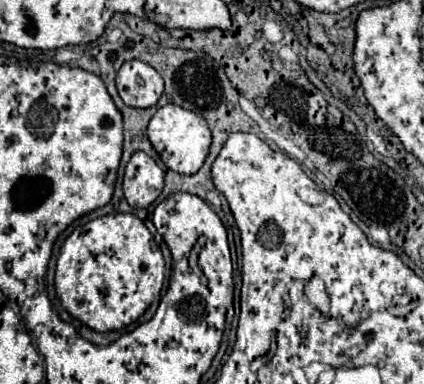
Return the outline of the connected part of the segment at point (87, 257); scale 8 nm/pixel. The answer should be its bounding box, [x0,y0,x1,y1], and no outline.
[56,213,164,331]

